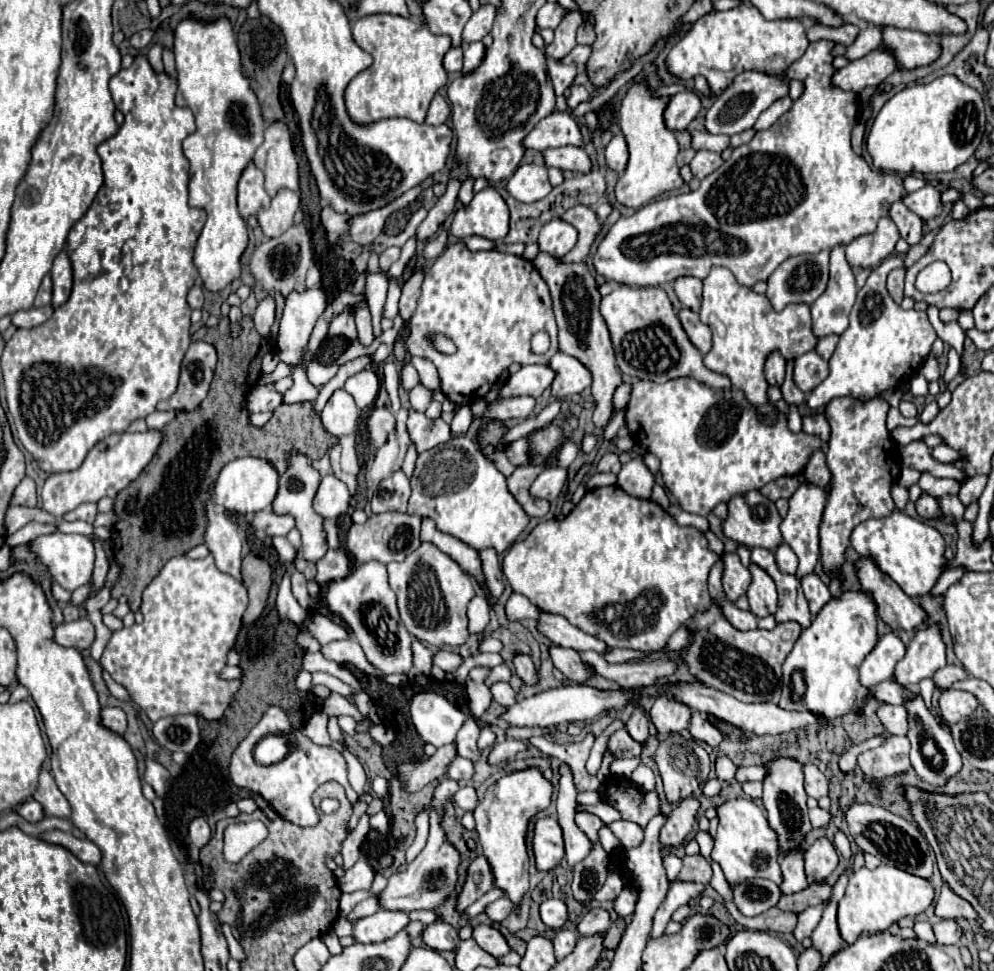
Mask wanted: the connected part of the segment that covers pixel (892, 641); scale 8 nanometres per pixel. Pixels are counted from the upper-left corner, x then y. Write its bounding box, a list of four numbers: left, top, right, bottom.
[861,633,905,687]

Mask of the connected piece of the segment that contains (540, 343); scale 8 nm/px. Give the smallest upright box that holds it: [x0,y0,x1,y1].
[531,331,550,354]

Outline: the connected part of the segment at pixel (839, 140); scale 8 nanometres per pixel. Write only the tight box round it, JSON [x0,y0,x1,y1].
[593,41,907,287]

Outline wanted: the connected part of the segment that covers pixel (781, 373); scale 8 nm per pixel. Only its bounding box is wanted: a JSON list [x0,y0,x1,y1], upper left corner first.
[765,353,785,387]

